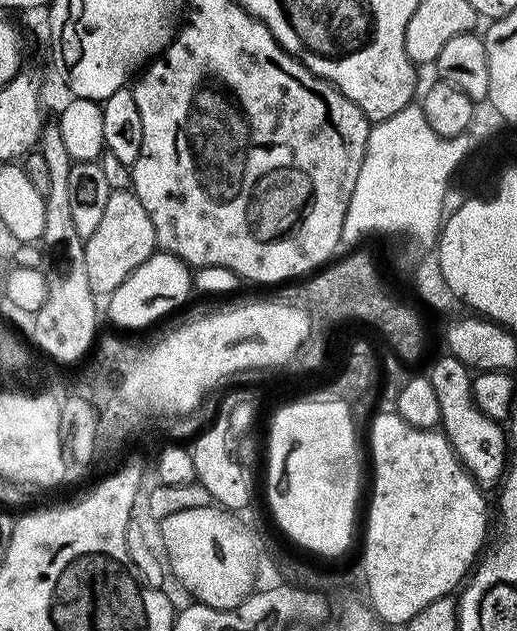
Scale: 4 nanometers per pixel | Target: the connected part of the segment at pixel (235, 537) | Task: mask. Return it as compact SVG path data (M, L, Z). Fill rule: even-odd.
M210 504L195 507L193 510L179 511L159 521L161 527L161 545L164 560L170 574L177 576L177 581L190 593L194 602L210 605L216 609L234 609L254 592L256 583L256 561L259 556L257 541L253 533L240 521L236 512Z

